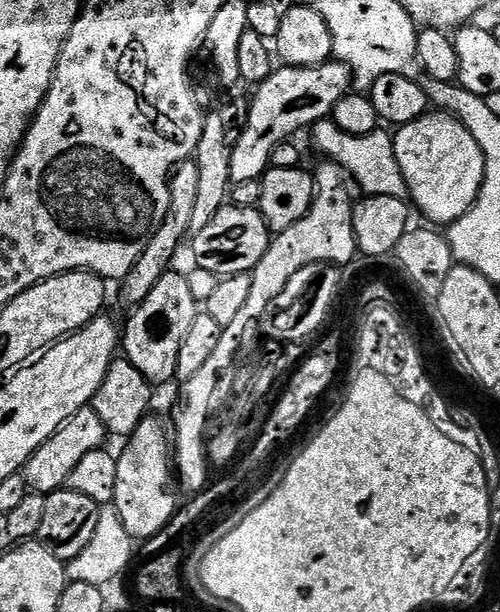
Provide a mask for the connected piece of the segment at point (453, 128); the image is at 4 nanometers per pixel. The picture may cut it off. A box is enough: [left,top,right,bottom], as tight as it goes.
[392,112,484,224]

